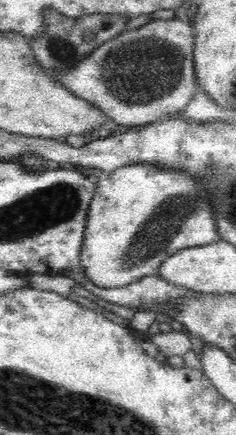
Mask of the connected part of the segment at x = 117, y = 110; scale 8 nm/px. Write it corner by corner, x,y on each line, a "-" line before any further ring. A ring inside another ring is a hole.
156,20
104,42
68,72
54,72
46,66
44,69
117,124
141,127
174,116
192,100
197,86
194,45
195,32
189,22

